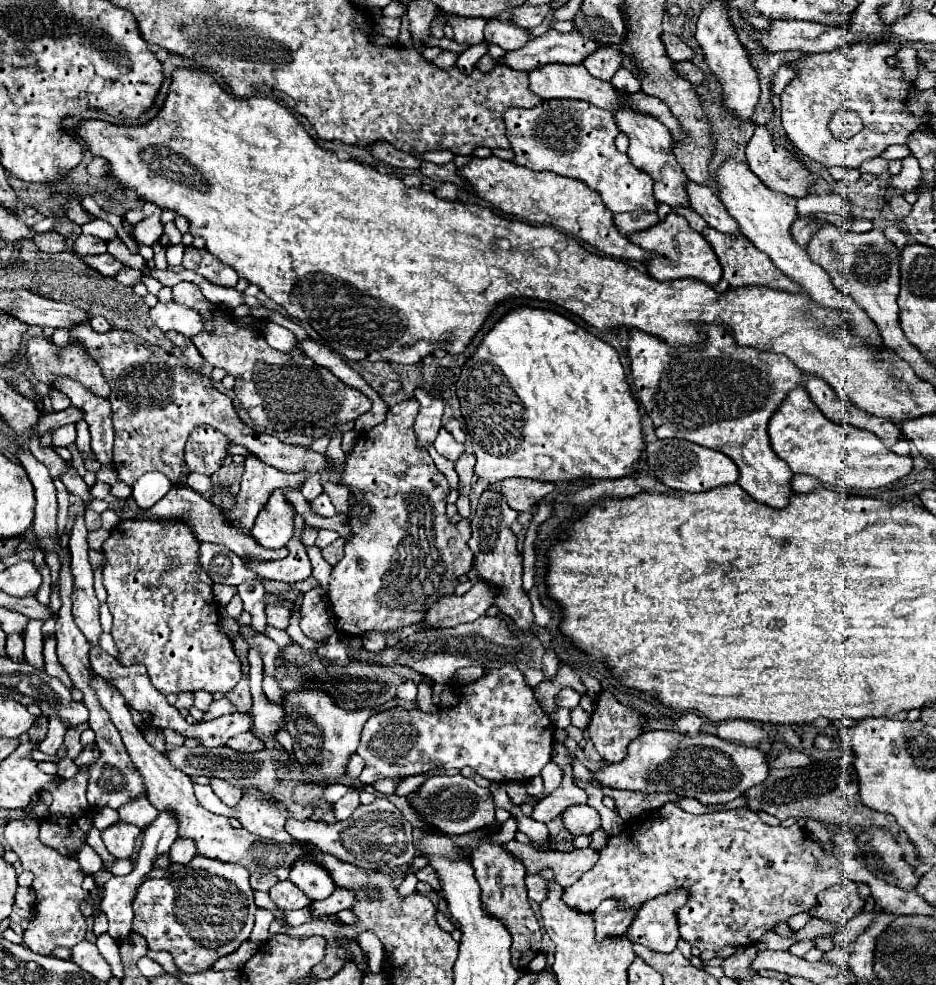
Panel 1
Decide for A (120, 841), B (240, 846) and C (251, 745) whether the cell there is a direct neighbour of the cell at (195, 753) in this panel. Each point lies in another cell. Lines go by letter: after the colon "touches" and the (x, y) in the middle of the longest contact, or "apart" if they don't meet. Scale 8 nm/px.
A: apart
B: touches (176, 766)
C: touches (244, 752)

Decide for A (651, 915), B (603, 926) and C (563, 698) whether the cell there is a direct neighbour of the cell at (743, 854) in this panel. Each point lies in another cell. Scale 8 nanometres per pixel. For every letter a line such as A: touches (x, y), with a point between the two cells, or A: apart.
A: touches (676, 910)
B: touches (615, 902)
C: apart

